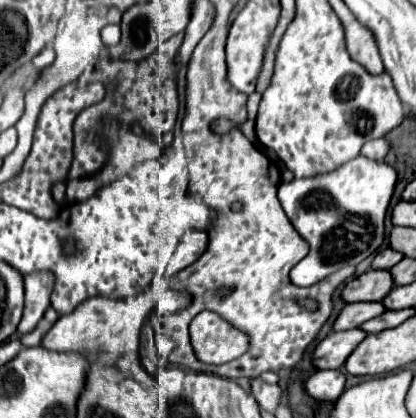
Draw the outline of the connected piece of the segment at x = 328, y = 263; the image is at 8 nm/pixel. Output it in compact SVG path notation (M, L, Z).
M355 157L333 173L281 183L279 201L297 233L309 243L307 257L291 269L291 281L309 287L337 269L355 267L369 257L383 241L383 221L395 181L397 173L391 165Z

